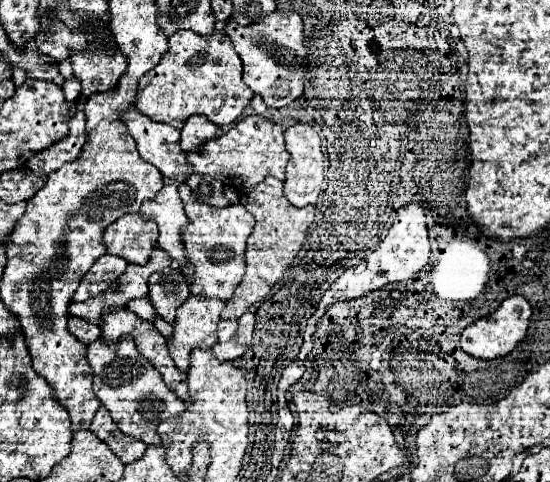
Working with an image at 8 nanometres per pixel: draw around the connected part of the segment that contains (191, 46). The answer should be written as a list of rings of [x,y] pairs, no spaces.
[[[181,29],[169,37],[169,51],[159,65],[141,77],[135,107],[141,115],[177,129],[193,115],[205,115],[215,125],[229,125],[239,119],[253,97],[253,91],[241,79],[241,69],[241,59],[225,31],[215,29],[211,35],[199,35]]]

